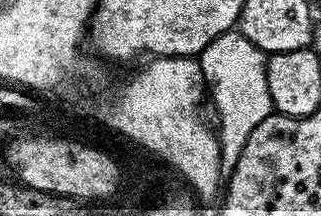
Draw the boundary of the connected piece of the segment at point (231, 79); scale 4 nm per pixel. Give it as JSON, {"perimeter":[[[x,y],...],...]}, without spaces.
{"perimeter":[[[224,31],[211,45],[201,51],[199,62],[205,75],[205,87],[213,94],[213,103],[217,106],[217,115],[221,118],[219,142],[221,144],[221,170],[228,173],[236,167],[247,137],[268,117],[274,114],[271,93],[267,89],[265,73],[266,52],[259,50],[240,31]]]}

